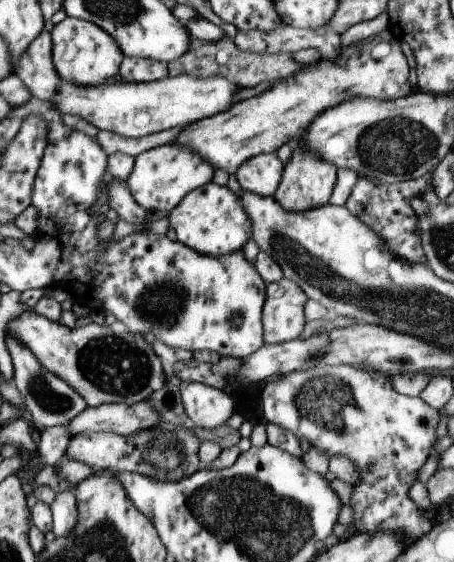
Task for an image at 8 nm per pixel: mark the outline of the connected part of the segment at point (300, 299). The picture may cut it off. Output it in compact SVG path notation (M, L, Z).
M285 277L266 286L262 318L265 345L298 338L307 323L304 309L308 296L298 284Z

